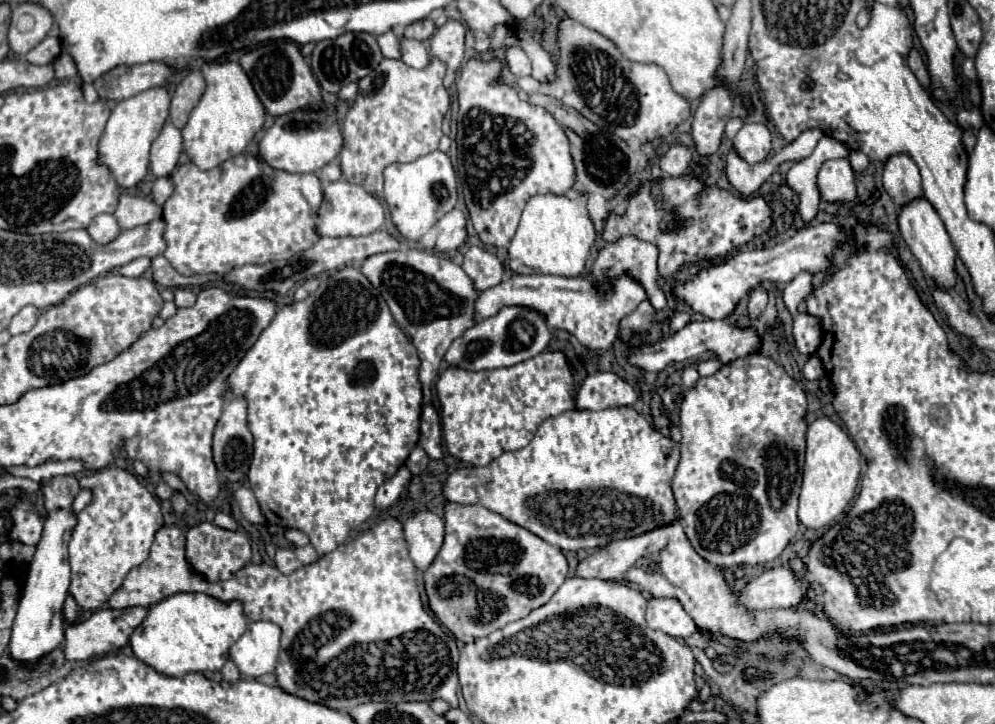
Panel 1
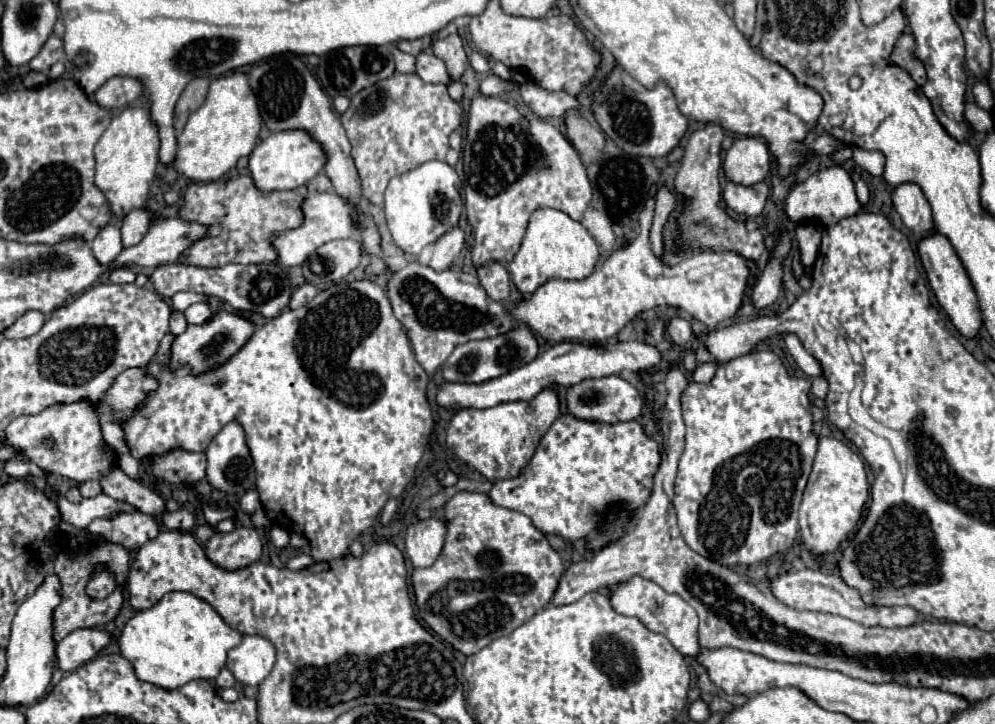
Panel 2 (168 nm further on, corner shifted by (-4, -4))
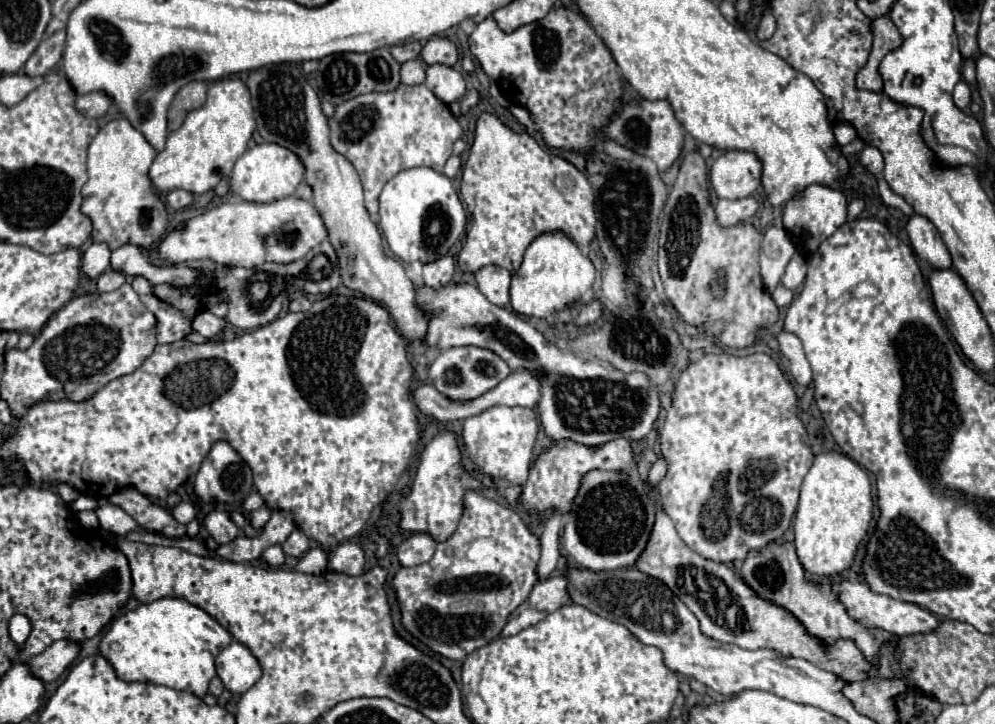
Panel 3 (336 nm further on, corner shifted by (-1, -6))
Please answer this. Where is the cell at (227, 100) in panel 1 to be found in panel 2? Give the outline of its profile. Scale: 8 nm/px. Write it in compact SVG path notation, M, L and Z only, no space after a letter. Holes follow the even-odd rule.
M229 72L211 80L205 104L195 110L185 130L177 138L177 158L173 166L179 174L185 174L195 182L211 182L225 176L235 168L237 160L249 156L257 144L261 130L261 114L257 108L257 98L249 88L247 76L243 72Z

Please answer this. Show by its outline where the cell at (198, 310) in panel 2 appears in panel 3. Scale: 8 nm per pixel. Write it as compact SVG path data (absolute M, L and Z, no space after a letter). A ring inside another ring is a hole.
M206 310L206 312L200 312L194 318L192 328L196 332L200 332L202 336L206 336L208 340L214 340L214 338L218 338L226 330L226 320L224 318L218 318L218 316L214 316L212 312Z

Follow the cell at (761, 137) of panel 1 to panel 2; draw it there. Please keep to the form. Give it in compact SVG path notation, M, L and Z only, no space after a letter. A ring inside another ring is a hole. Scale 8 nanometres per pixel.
M741 136L727 150L725 176L731 182L751 186L755 182L765 180L771 168L771 154L765 140L757 136Z

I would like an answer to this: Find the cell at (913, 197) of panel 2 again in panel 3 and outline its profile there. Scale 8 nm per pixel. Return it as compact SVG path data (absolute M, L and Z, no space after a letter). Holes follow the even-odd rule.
M912 216L906 224L906 232L910 236L912 248L918 254L918 258L926 260L934 270L948 270L952 268L950 252L938 234L936 226L924 218L924 216Z

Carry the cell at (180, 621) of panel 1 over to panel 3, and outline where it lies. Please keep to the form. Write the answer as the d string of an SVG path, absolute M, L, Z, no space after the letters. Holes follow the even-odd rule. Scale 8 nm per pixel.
M160 598L150 604L140 604L134 610L118 616L100 640L100 654L112 664L114 672L124 682L152 682L174 690L186 690L198 698L204 698L210 680L216 676L214 658L218 656L220 648L226 648L230 642L232 642L230 632L224 630L202 608L182 598Z

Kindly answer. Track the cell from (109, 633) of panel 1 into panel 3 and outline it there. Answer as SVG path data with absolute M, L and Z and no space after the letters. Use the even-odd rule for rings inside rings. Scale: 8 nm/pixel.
M58 640L50 644L42 654L30 658L28 668L32 676L40 678L42 682L52 682L58 680L60 674L76 660L78 652L78 644L70 640Z

